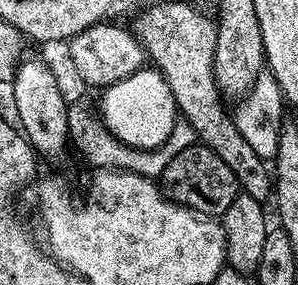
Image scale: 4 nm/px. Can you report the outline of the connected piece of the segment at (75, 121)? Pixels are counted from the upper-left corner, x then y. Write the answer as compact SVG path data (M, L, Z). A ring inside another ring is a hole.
M71 105L66 115L73 149L75 146L98 170L131 170L134 174L145 174L147 178L154 180L162 175L168 160L172 160L176 152L184 152L184 148L193 146L196 142L194 129L185 120L178 120L162 146L156 147L155 150L134 150L131 146L125 146L119 138L115 138L95 115L94 119L92 115L85 114L80 107Z

